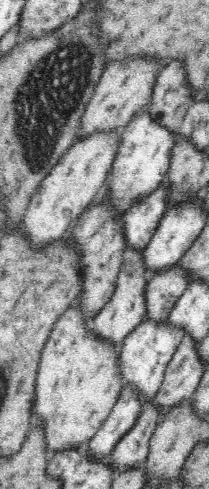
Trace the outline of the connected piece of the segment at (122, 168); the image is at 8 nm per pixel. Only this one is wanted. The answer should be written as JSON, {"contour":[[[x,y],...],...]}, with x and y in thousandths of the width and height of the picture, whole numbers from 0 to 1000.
{"contour":[[[708,219],[641,231],[622,252],[603,252],[603,260],[584,264],[584,301],[545,329],[545,346],[526,350],[507,370],[507,387],[545,391],[565,427],[603,431],[660,399],[737,391],[766,370],[804,366],[823,313],[852,284],[852,272],[833,272],[833,264],[813,264],[804,256],[766,252]]]}

